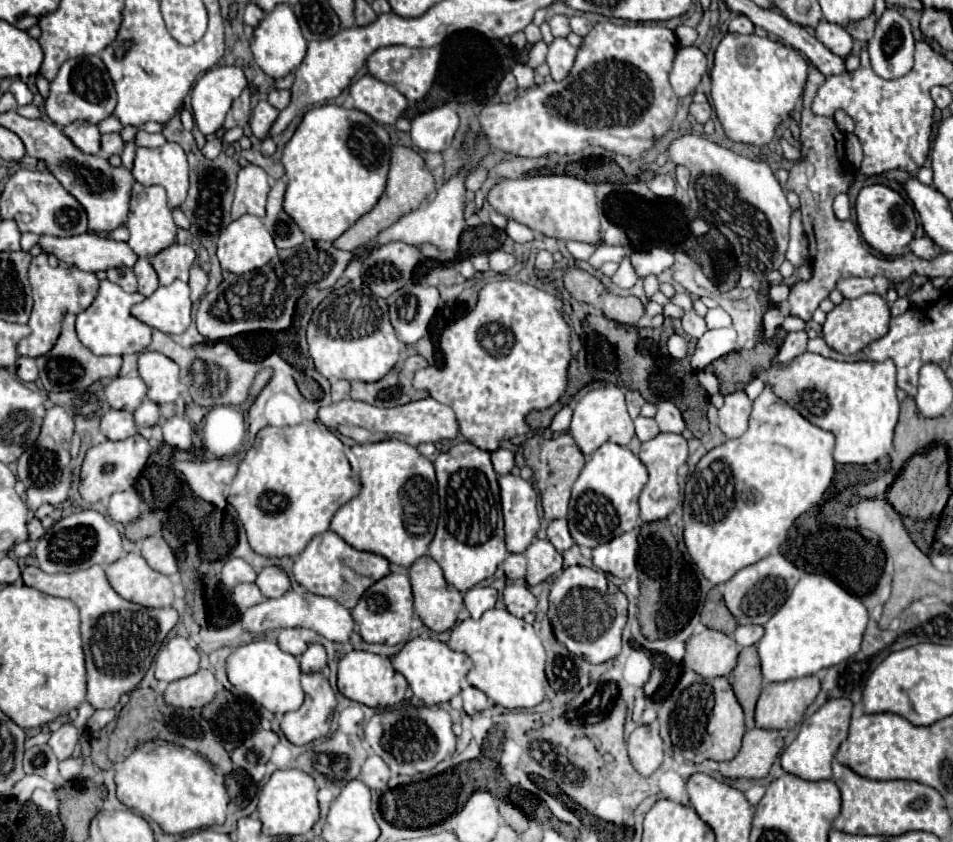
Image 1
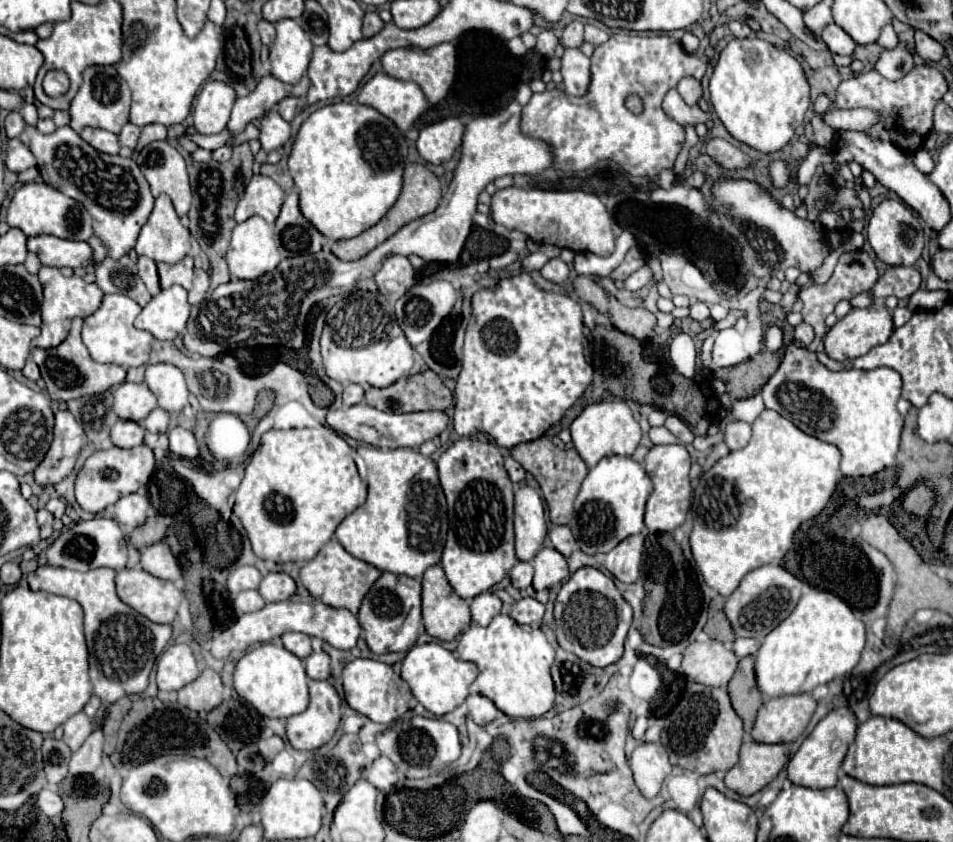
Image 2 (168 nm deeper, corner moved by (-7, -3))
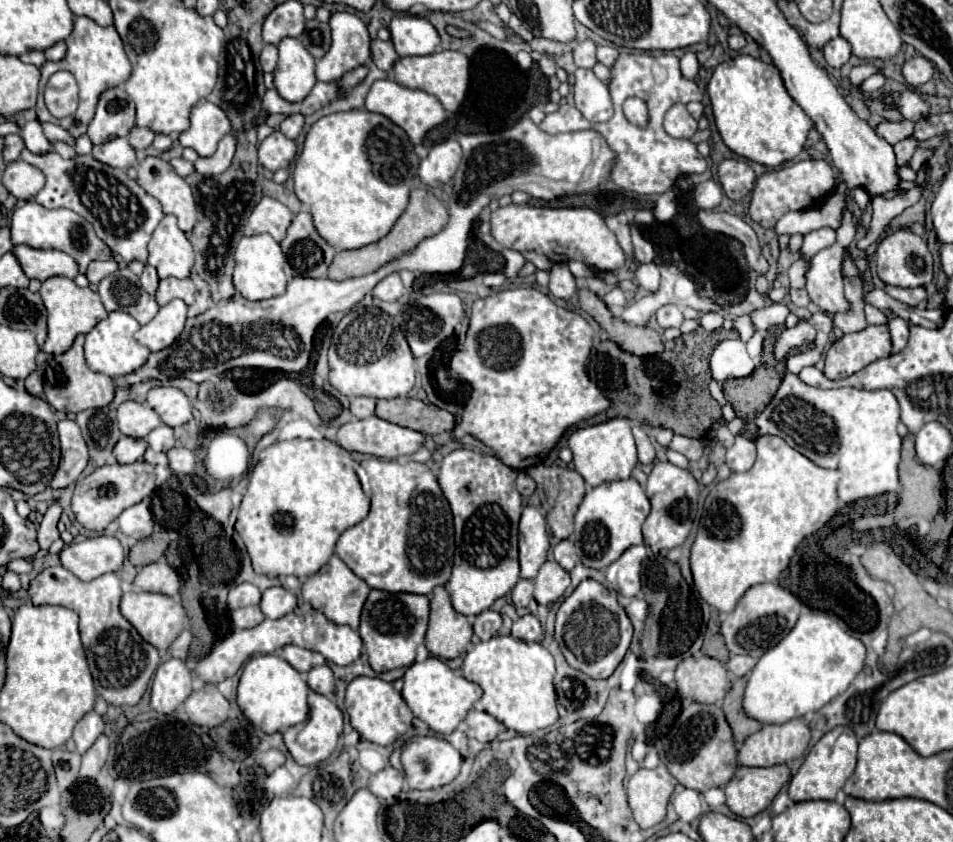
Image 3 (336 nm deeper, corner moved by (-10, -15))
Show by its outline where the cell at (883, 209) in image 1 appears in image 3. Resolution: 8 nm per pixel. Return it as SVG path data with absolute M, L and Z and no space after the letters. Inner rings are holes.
M898 228L898 230L886 234L878 242L876 268L878 268L878 276L884 284L902 286L902 288L926 286L932 282L932 276L934 276L934 262L932 262L932 254L930 254L926 242L920 236L916 236L914 232L910 232L908 228Z

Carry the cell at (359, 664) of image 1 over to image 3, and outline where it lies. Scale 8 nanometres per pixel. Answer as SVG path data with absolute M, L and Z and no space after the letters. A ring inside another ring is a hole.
M358 676L348 684L346 710L350 716L350 724L360 732L360 736L380 746L388 746L394 740L398 740L412 726L412 718L414 718L402 694L394 690L390 682L382 678L368 678L368 676Z

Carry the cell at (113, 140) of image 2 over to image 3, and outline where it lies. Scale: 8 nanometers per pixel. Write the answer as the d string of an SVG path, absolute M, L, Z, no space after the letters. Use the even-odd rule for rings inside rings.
M114 138L114 140L108 140L106 144L94 146L92 156L112 168L122 168L122 170L136 166L138 162L136 152L130 148L126 138Z

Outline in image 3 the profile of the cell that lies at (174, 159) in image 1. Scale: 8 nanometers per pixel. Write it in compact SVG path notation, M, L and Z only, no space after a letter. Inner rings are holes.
M146 156L140 164L138 164L138 184L150 194L154 196L160 204L162 204L162 210L164 214L174 214L178 218L178 226L180 230L184 232L190 232L196 224L196 208L198 204L194 201L192 195L192 188L188 186L188 182L178 176L174 172L174 168L170 168L170 162L164 160L164 158L158 158L158 156Z

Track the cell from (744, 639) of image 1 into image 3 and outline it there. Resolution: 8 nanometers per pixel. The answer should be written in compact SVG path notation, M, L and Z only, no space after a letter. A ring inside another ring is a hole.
M730 656L730 660L726 662L726 668L734 676L746 676L754 666L756 666L756 658L752 656Z

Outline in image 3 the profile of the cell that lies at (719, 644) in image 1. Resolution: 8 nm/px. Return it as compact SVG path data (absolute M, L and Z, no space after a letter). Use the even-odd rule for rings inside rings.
M710 656L686 658L676 668L676 684L678 692L694 702L718 704L724 700L726 692L730 692L730 676L728 668Z

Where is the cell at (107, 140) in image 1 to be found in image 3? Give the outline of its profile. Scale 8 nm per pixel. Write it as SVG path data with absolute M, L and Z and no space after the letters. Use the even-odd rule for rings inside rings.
M134 126L134 128L132 128L132 132L128 134L128 142L130 142L130 146L132 146L134 150L146 150L146 148L152 144L154 136L156 136L156 134L154 134L152 130Z

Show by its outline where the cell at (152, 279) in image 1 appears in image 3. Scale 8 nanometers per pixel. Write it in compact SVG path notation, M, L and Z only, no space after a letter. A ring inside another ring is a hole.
M146 266L144 272L142 272L142 276L140 276L140 282L142 282L144 290L146 290L150 296L156 294L156 290L158 290L158 280L160 280L160 278L158 278L158 274L156 274L156 268Z

